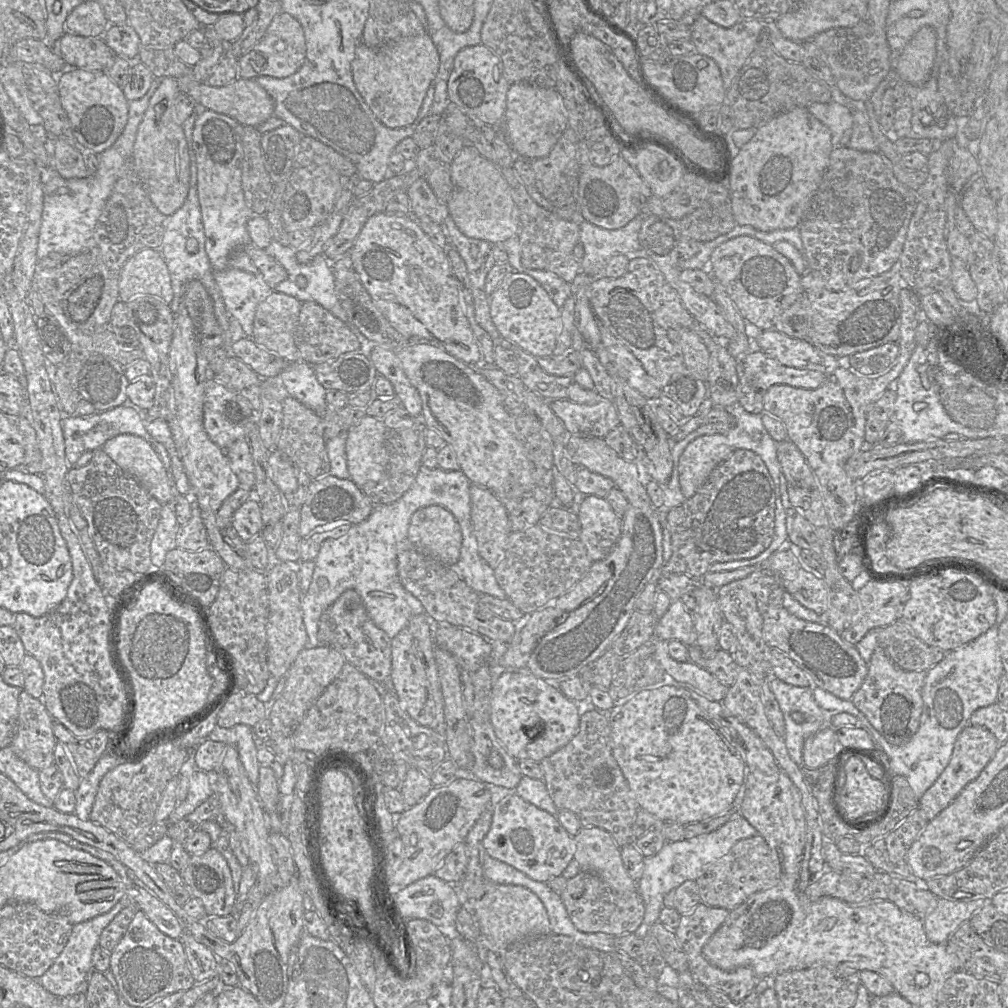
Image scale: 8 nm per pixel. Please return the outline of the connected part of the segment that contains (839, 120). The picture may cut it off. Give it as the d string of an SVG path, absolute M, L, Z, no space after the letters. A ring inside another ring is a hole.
M830 101L828 103L811 103L806 106L808 111L827 126L831 133L831 142L834 148L844 134L853 128L854 118L852 112L845 106Z

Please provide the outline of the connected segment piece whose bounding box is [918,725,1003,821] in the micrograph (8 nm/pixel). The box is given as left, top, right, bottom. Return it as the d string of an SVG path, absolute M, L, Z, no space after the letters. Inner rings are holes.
M968 725L959 733L948 765L918 801L918 809L928 821L947 808L958 794L980 775L1001 745L1003 744L999 744L995 735L985 727Z

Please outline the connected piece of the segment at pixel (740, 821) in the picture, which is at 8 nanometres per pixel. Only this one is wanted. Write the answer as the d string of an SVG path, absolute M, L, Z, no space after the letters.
M737 814L711 833L677 842L667 842L656 855L645 858L643 875L636 882L637 891L644 903L645 915L634 934L641 939L649 934L649 928L659 921L660 912L665 907L663 904L665 895L686 881L696 881L707 866L726 855L738 841L757 835L758 831L741 814Z

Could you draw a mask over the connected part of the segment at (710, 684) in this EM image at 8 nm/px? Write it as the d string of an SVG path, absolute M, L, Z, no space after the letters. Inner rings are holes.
M654 638L649 644L654 646L656 659L664 669L668 681L678 685L689 685L709 699L722 702L729 687L691 661L678 662L672 659L668 655L666 643Z

